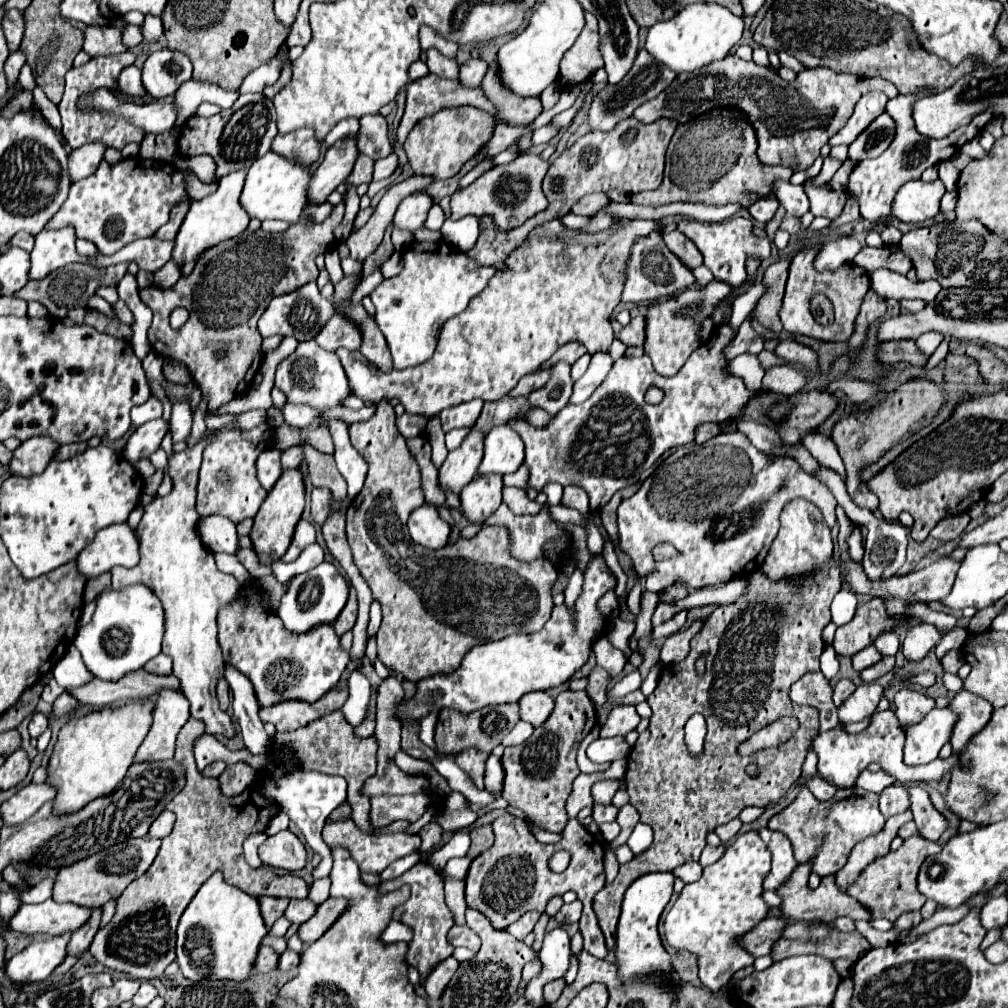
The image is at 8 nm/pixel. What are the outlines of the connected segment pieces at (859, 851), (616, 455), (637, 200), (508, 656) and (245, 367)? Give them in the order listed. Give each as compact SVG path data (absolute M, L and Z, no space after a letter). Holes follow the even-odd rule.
M910 810L904 812L904 814L892 816L892 818L886 820L884 828L882 828L878 834L874 834L874 836L870 836L870 838L864 838L862 842L858 842L858 844L854 846L850 858L848 858L848 864L846 864L840 872L836 872L836 884L840 886L840 890L846 890L846 888L852 884L852 880L856 880L858 874L860 874L874 858L888 854L888 852L890 852L888 846L890 846L890 842L896 838L898 828L900 828L904 822L910 822L910 820L912 820L912 812L910 812Z
M730 326L716 328L708 342L694 350L682 370L672 378L658 376L648 356L620 358L614 362L609 353L596 352L584 376L574 383L568 406L556 414L550 426L532 428L524 422L528 420L526 412L520 414L522 420L516 418L510 422L526 446L524 462L530 468L530 486L542 490L548 482L560 482L562 486L578 484L588 492L590 510L596 512L614 492L636 484L640 472L648 470L666 450L692 442L700 424L736 420L756 392L748 390L742 378L726 370L728 360L724 358L724 348L734 336L736 332ZM650 386L658 386L664 392L660 404L652 406L644 400Z
M716 110L706 118L676 128L666 152L666 170L660 188L632 194L630 202L642 206L662 206L670 202L700 202L712 206L740 204L742 208L750 208L758 200L750 194L768 196L772 180L790 180L790 176L792 172L770 172L770 166L764 166L758 160L756 136L754 150L744 150L740 120L736 120L730 110Z
M594 554L584 570L584 584L580 592L580 602L574 612L566 604L554 606L552 618L540 632L534 634L514 634L502 638L500 642L488 642L472 648L462 666L452 674L436 674L418 682L416 696L400 704L400 720L418 724L422 716L432 710L454 708L458 712L474 712L490 704L518 702L528 692L550 690L568 682L588 660L596 636L604 632L606 618L598 612L598 600L616 588L616 576L606 566L602 554Z
M344 200L336 204L322 224L306 226L304 222L296 222L284 234L244 230L240 236L206 250L198 258L194 270L182 276L172 288L158 288L152 284L140 290L140 300L154 312L148 332L152 350L188 368L202 394L208 396L210 410L218 410L222 404L236 398L236 394L250 388L264 358L258 318L272 298L294 292L318 278L314 260L320 252L334 246L332 230L342 222L344 204ZM174 308L186 308L190 314L178 330L170 326L170 312ZM218 348L230 350L230 356L214 360Z

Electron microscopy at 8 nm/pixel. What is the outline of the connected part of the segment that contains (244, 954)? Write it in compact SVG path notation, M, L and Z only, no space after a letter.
M216 872L202 884L198 894L184 910L178 924L176 962L182 974L194 984L200 980L234 980L244 982L252 976L260 940L268 934L260 914L258 900L222 880Z

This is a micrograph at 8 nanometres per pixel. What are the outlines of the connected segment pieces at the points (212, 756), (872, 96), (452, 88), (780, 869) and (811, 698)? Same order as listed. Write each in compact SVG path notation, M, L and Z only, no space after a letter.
M202 734L202 736L196 740L194 756L196 756L198 772L202 772L208 764L212 764L212 762L216 762L216 760L224 760L226 764L244 762L244 764L252 766L254 770L258 770L258 772L264 770L264 768L268 766L266 754L262 754L262 756L254 756L254 754L250 754L248 750L230 752L222 742L216 740L216 736L210 736L210 734Z
M868 92L866 96L862 96L846 126L840 132L836 132L828 140L828 144L830 146L852 144L856 136L860 136L860 132L864 132L864 128L868 128L868 124L872 124L872 120L876 120L876 116L880 116L886 110L886 102L888 96L884 92Z
M428 74L424 76L422 80L416 80L416 82L410 82L408 84L408 98L406 98L406 110L404 110L404 116L402 116L402 122L398 126L398 142L404 142L408 132L412 130L412 126L424 118L424 116L432 116L434 112L442 110L442 108L454 108L454 106L476 106L480 110L486 110L490 112L492 116L496 116L496 108L494 104L484 98L484 92L480 92L480 88L464 88L460 84L460 80L444 80L444 78L438 78L434 74Z
M762 828L760 838L768 846L768 850L772 852L772 870L770 870L768 878L764 880L764 888L774 890L774 888L780 888L780 884L788 882L788 878L796 870L798 862L794 860L792 844L784 834L772 832L768 828Z
M812 672L802 676L792 684L794 692L790 692L790 700L794 704L814 706L820 712L820 732L828 732L838 724L836 706L832 702L832 686L822 676L822 672Z

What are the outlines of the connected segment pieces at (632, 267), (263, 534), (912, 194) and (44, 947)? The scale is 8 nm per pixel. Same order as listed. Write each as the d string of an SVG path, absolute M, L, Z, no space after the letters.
M654 232L648 238L642 238L634 244L630 260L628 260L628 278L624 284L622 292L622 302L646 302L646 300L658 300L662 296L672 296L696 282L692 270L682 264L682 260L672 254L664 240L662 234Z
M298 468L296 470L284 470L282 476L278 478L276 486L272 488L272 492L266 496L264 504L260 506L260 510L254 518L252 534L250 534L254 548L256 548L256 554L260 556L260 560L264 564L272 564L284 556L284 552L290 546L292 532L302 518L302 512L304 512L304 478L302 478L302 472Z
M910 180L896 192L892 202L892 216L908 224L934 218L940 212L940 198L944 192L946 188L940 180Z
M64 932L54 938L34 940L8 962L6 976L20 984L44 980L54 972L56 966L64 962L70 936L72 932Z

